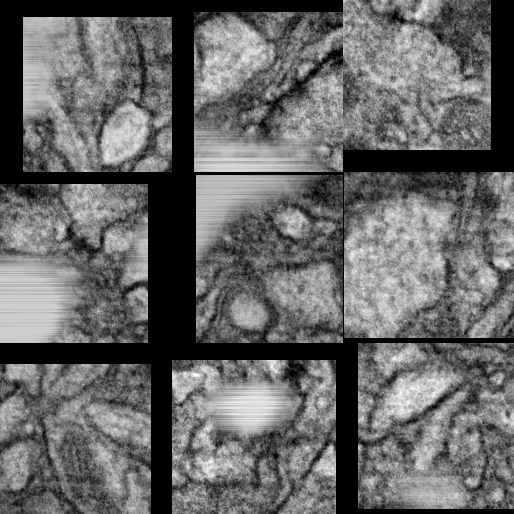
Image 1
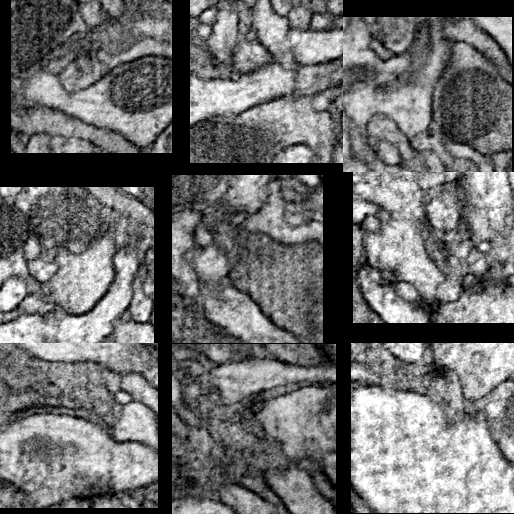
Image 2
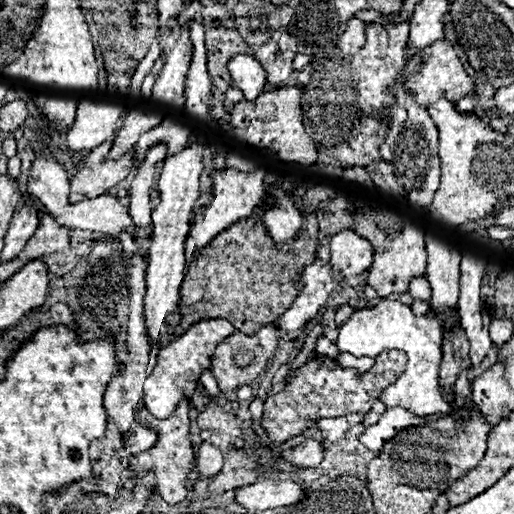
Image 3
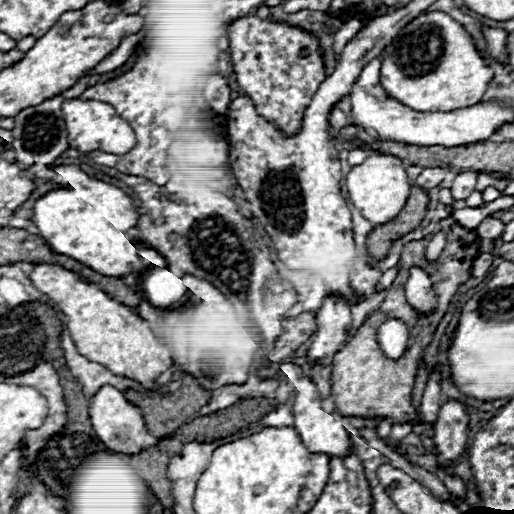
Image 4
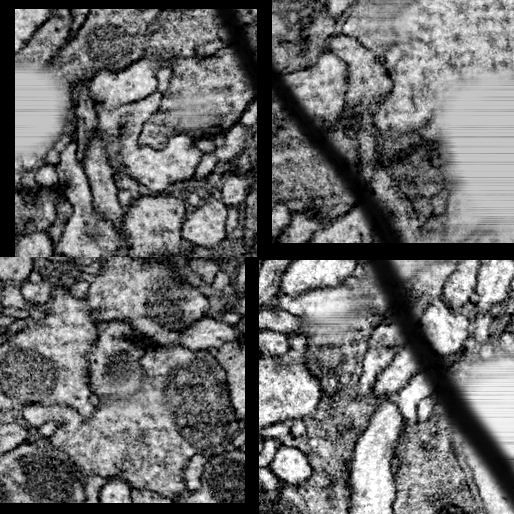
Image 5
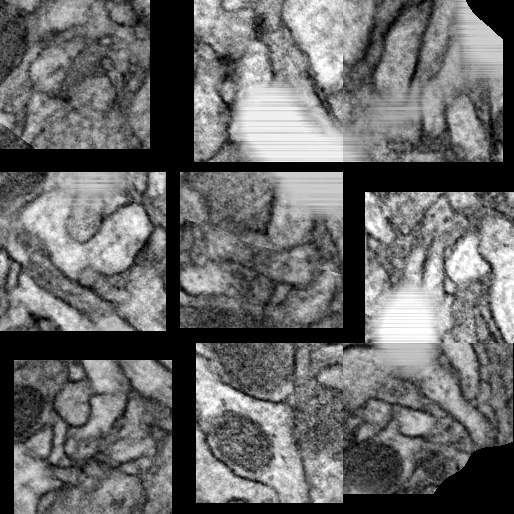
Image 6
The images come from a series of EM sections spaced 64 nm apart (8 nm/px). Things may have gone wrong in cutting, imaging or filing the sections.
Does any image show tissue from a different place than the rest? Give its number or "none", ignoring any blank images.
4

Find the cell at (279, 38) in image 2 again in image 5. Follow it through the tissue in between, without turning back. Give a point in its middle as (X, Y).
(16, 265)

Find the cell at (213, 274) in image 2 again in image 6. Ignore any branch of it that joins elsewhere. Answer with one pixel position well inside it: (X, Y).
(287, 265)

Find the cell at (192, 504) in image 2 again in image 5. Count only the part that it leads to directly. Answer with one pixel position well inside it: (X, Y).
(495, 270)

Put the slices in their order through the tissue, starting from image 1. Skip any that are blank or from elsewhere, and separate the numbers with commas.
1, 5, 3, 6, 2

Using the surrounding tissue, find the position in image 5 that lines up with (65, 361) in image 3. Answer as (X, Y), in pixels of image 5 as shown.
(427, 134)

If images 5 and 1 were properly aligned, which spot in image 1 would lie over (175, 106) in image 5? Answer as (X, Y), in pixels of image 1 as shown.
(177, 434)

